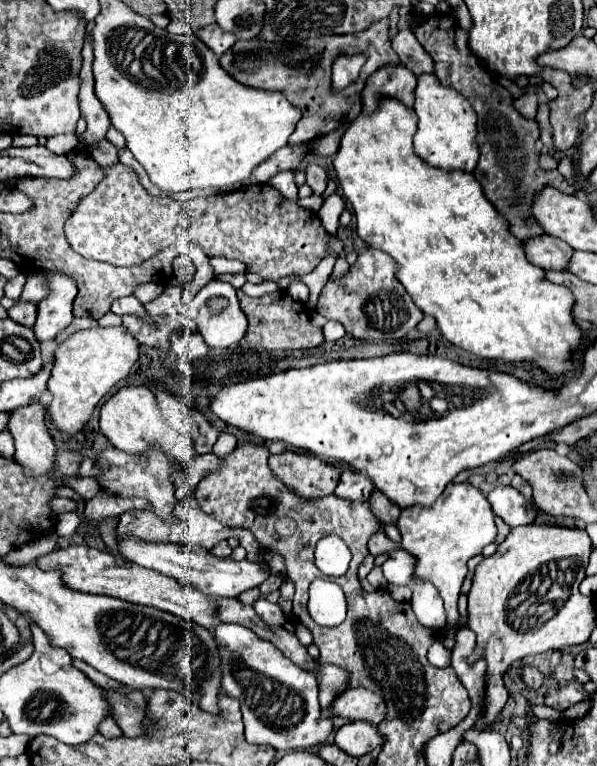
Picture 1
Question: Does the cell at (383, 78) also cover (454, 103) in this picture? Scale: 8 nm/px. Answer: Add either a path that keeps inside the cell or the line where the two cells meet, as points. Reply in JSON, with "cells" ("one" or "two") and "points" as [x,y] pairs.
{"cells":"two","points":[[413,110],[415,103],[415,90],[418,84],[417,76]]}

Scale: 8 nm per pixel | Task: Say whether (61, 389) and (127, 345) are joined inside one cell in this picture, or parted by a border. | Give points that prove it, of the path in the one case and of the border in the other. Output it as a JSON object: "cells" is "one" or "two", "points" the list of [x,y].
{"cells":"one","points":[[62,387],[102,361]]}

